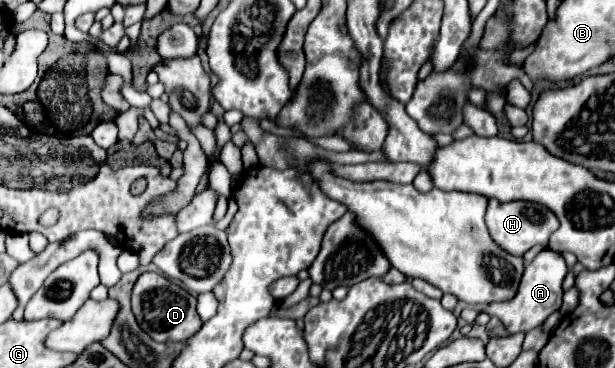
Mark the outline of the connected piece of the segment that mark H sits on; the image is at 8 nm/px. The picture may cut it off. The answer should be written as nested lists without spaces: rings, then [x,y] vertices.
[[[490,198],[488,210],[486,210],[486,226],[490,230],[492,240],[500,248],[504,248],[510,254],[522,256],[536,244],[542,244],[542,246],[548,244],[550,234],[558,228],[558,218],[542,204],[534,204],[534,202],[506,202],[506,204],[502,204],[502,202]]]

